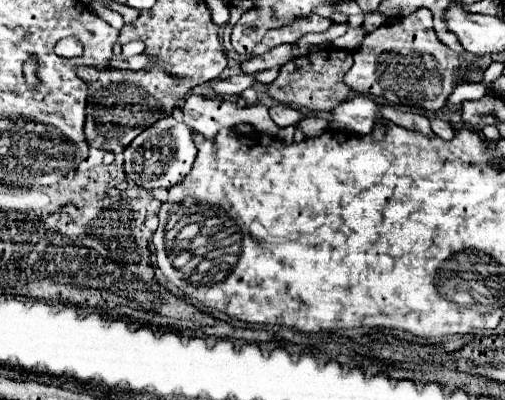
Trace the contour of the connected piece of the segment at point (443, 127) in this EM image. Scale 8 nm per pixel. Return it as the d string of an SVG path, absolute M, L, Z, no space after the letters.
M433 117L431 119L431 127L433 127L433 131L435 131L435 135L437 137L441 137L441 139L453 139L455 137L455 131L453 131L453 127L447 123L447 121L443 121L443 119L439 119L439 117Z

